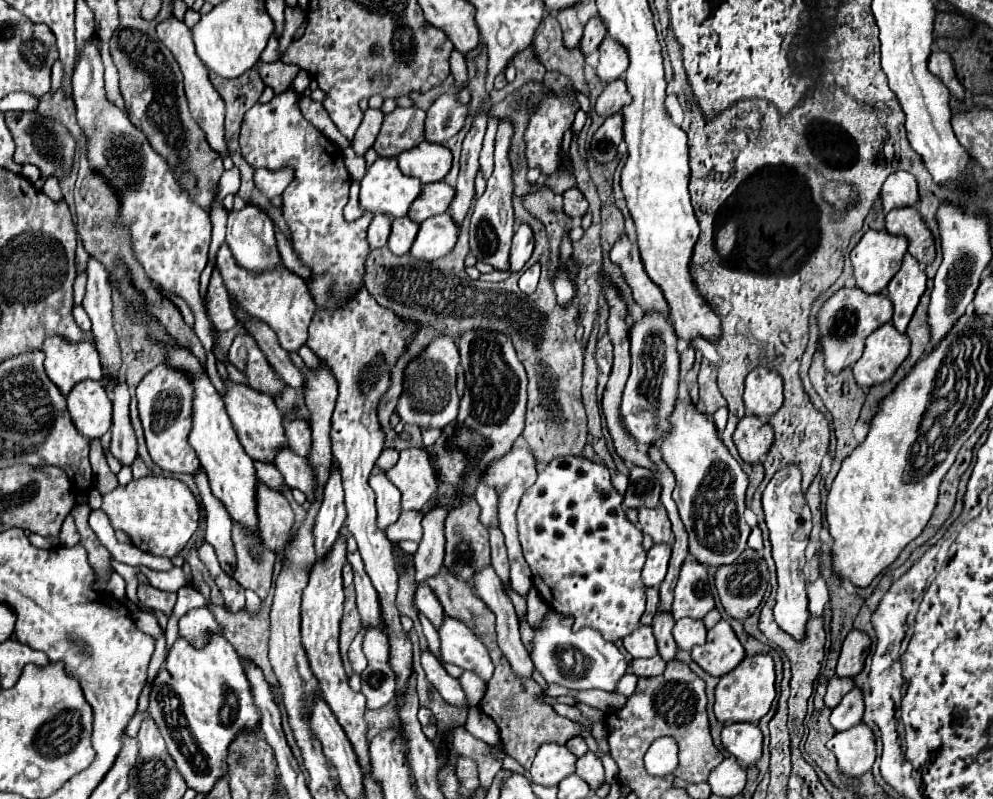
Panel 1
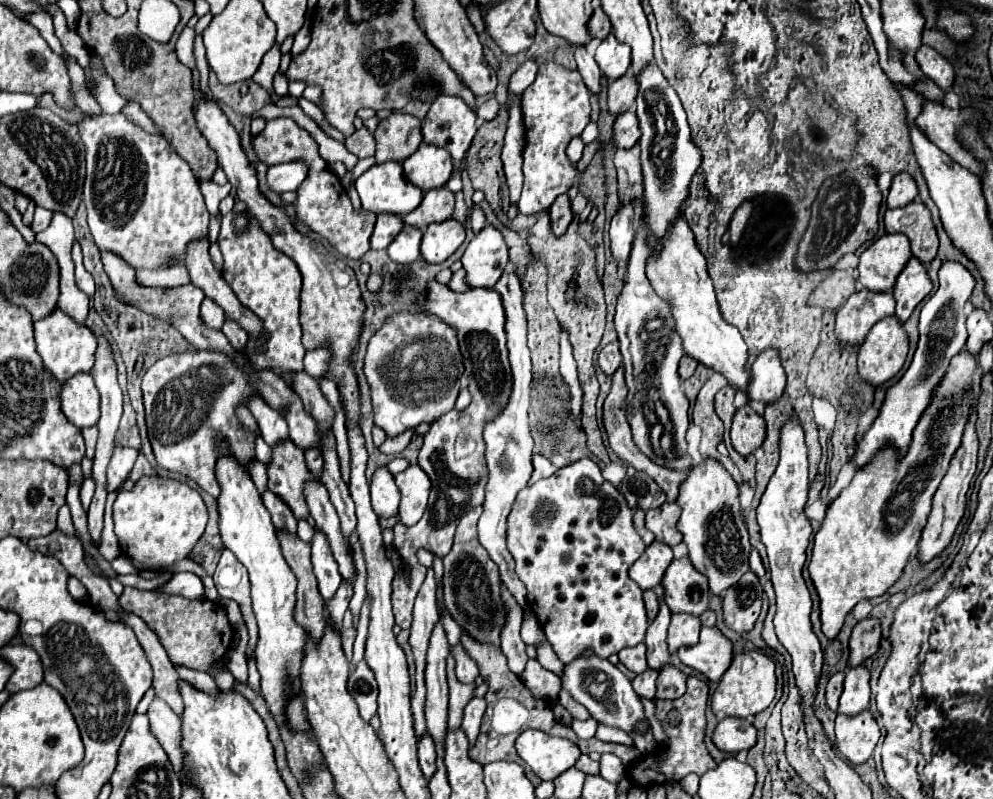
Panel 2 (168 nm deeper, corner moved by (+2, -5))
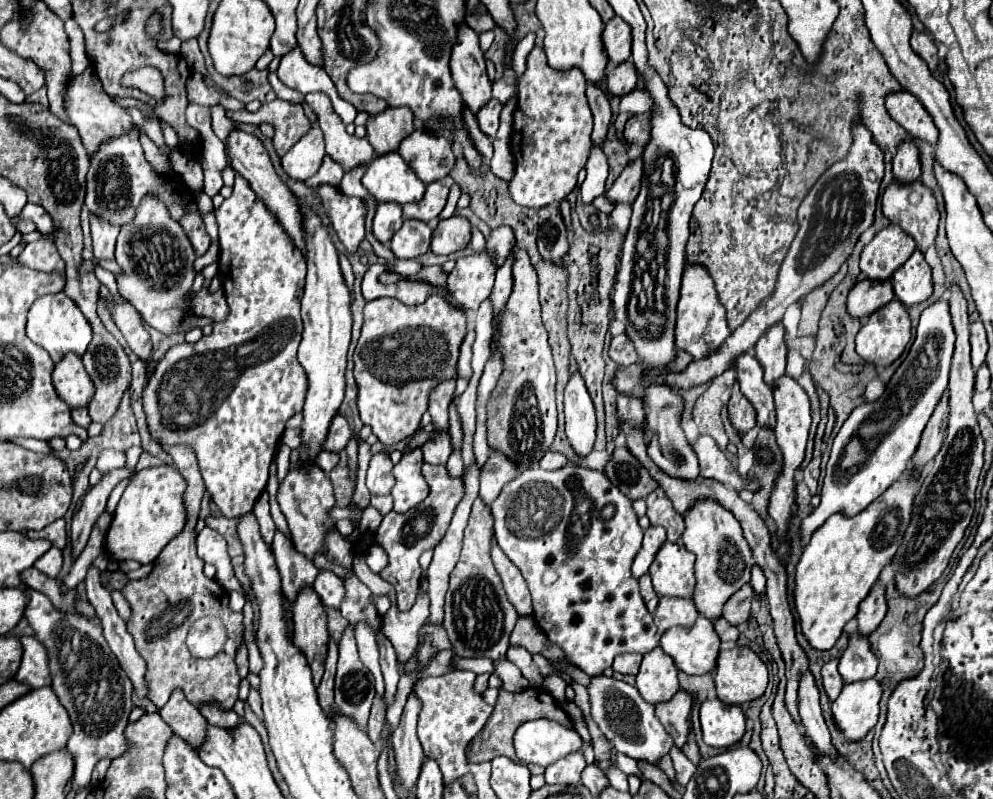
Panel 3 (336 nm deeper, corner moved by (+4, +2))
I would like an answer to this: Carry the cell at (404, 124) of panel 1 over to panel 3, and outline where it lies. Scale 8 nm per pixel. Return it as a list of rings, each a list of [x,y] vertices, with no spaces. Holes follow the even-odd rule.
[[[387,108],[375,116],[369,116],[367,140],[375,154],[395,152],[403,138],[413,132],[413,112],[409,108]]]

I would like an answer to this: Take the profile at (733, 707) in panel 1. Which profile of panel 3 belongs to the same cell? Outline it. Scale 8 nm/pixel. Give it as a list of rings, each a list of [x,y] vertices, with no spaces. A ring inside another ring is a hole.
[[[747,646],[721,650],[715,670],[717,698],[725,704],[743,704],[763,696],[767,688],[767,666]]]

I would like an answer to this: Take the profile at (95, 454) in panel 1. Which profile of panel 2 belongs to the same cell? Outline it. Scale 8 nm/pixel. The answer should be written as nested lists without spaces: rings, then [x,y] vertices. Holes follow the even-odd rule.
[[[89,427],[89,429],[83,429],[81,431],[83,437],[85,437],[86,456],[87,459],[92,460],[95,455],[95,441],[97,441],[97,427]]]

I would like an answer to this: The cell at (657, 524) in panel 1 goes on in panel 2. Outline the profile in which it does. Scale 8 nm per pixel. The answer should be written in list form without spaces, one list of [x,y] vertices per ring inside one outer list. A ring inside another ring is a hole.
[[[665,501],[659,509],[653,509],[653,511],[647,511],[645,515],[645,527],[655,535],[657,541],[669,545],[669,547],[675,547],[683,535],[681,531],[677,529],[677,519],[679,519],[679,505],[677,503],[671,503],[671,501]]]

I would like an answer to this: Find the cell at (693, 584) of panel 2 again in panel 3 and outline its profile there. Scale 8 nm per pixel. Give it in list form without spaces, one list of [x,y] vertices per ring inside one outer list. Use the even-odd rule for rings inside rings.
[[[665,542],[649,568],[655,594],[691,598],[695,588],[693,560],[695,556],[683,544]]]

